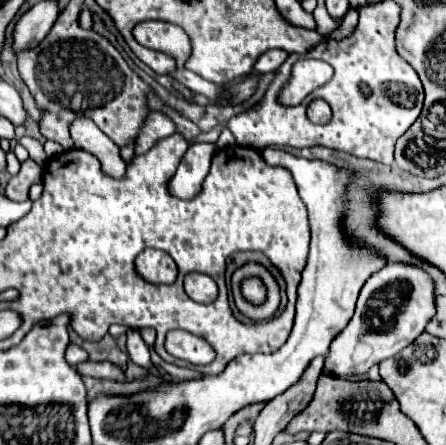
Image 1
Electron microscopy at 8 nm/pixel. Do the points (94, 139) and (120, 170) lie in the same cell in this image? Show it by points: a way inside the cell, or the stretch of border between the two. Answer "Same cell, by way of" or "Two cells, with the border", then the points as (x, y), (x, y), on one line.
Same cell, by way of (105, 155)

